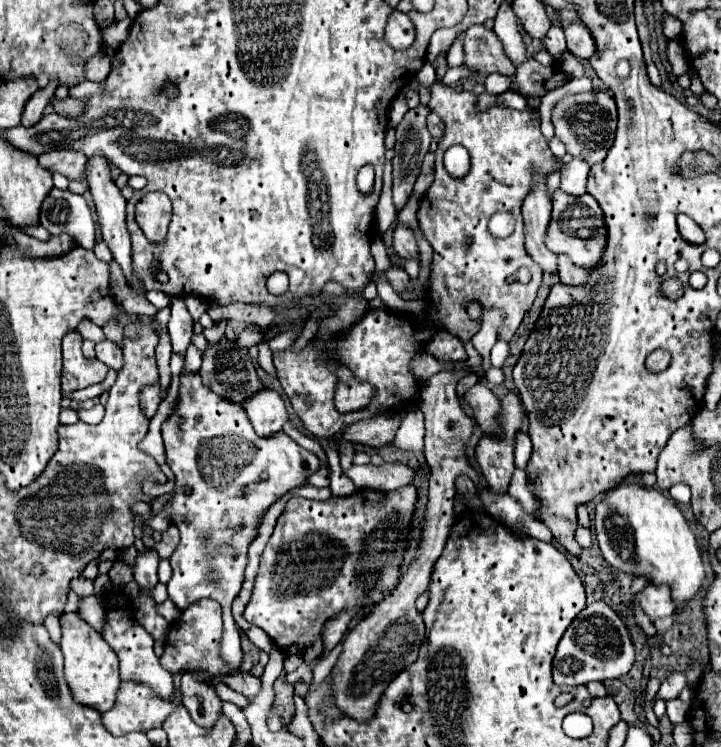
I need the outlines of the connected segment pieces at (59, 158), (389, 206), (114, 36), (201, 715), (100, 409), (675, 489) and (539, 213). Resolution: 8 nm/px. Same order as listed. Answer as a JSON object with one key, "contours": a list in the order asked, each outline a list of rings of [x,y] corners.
{"contours":[[[[52,150],[38,156],[40,164],[50,172],[60,172],[68,180],[80,180],[88,158],[76,150]]],[[[386,161],[383,170],[383,187],[376,207],[378,232],[385,233],[396,219],[396,208],[392,200],[392,163]]],[[[130,18],[122,20],[122,22],[114,22],[112,26],[108,26],[106,30],[102,30],[102,40],[104,44],[112,46],[114,50],[118,50],[118,46],[128,38],[128,30],[130,30]]],[[[182,674],[182,704],[186,706],[190,718],[198,724],[210,730],[210,726],[216,724],[216,718],[222,714],[222,700],[214,692],[210,684],[198,682],[192,674]]],[[[96,404],[96,406],[92,406],[90,410],[78,410],[78,416],[80,416],[80,420],[82,422],[88,422],[88,424],[98,424],[100,420],[102,420],[102,416],[104,416],[104,406],[102,404]]],[[[677,484],[669,489],[669,495],[680,504],[689,504],[691,500],[691,490],[685,484]]],[[[534,174],[532,190],[524,198],[522,214],[524,214],[524,232],[526,232],[526,252],[534,262],[542,266],[544,272],[556,272],[556,254],[544,246],[546,228],[550,222],[552,202],[548,196],[546,178],[542,174]]]]}

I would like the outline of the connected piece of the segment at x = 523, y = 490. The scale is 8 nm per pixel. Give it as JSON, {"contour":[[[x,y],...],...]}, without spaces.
{"contour":[[[518,468],[514,470],[510,486],[508,486],[508,494],[510,494],[510,496],[514,496],[514,498],[522,504],[522,508],[524,508],[524,512],[526,512],[526,514],[534,516],[538,502],[534,502],[534,498],[532,498],[530,484],[528,484],[528,476],[526,476],[526,472],[524,472],[524,470],[518,470]]]}

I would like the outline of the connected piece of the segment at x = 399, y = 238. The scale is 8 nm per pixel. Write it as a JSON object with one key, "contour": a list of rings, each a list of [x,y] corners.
{"contour":[[[400,224],[394,230],[394,250],[400,254],[400,258],[418,258],[418,246],[412,228]]]}

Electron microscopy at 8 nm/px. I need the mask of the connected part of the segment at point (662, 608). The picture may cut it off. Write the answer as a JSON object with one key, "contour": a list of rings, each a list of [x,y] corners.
{"contour":[[[646,586],[638,594],[642,610],[650,616],[650,620],[660,616],[672,616],[676,612],[676,604],[672,602],[672,590],[668,586]]]}

